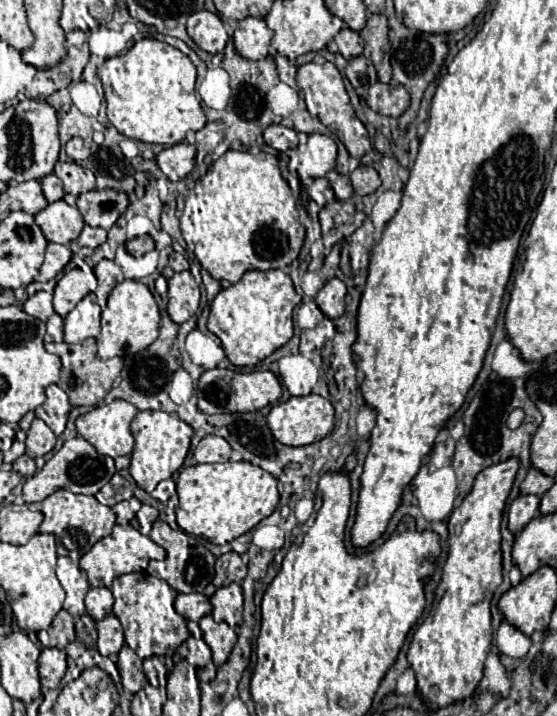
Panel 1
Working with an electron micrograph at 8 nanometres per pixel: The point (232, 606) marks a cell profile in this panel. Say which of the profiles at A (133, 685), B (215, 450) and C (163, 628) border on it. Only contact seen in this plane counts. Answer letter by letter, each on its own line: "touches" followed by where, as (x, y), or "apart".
A: apart
B: apart
C: apart

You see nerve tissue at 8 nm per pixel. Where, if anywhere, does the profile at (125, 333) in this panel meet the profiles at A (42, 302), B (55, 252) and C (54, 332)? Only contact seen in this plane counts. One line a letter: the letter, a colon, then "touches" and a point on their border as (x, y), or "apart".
A: apart
B: apart
C: apart

